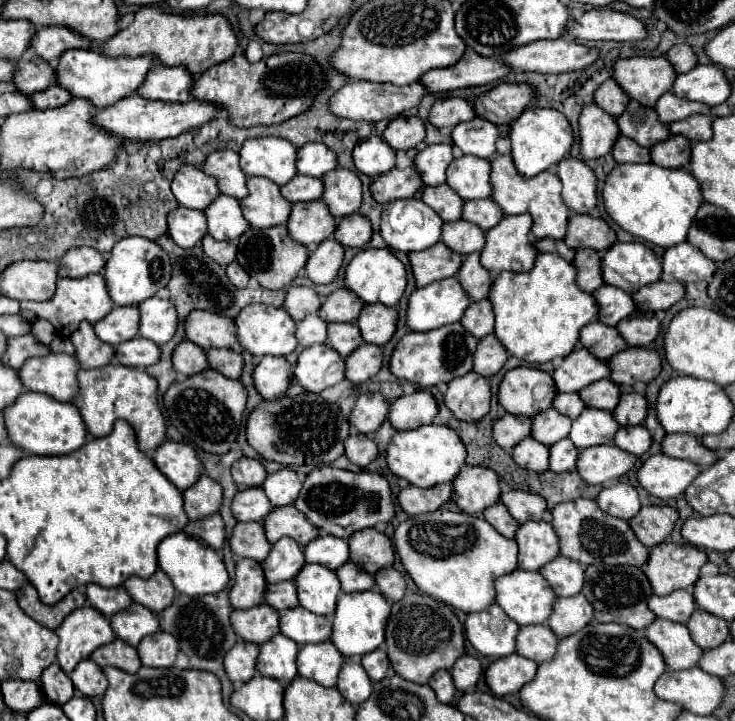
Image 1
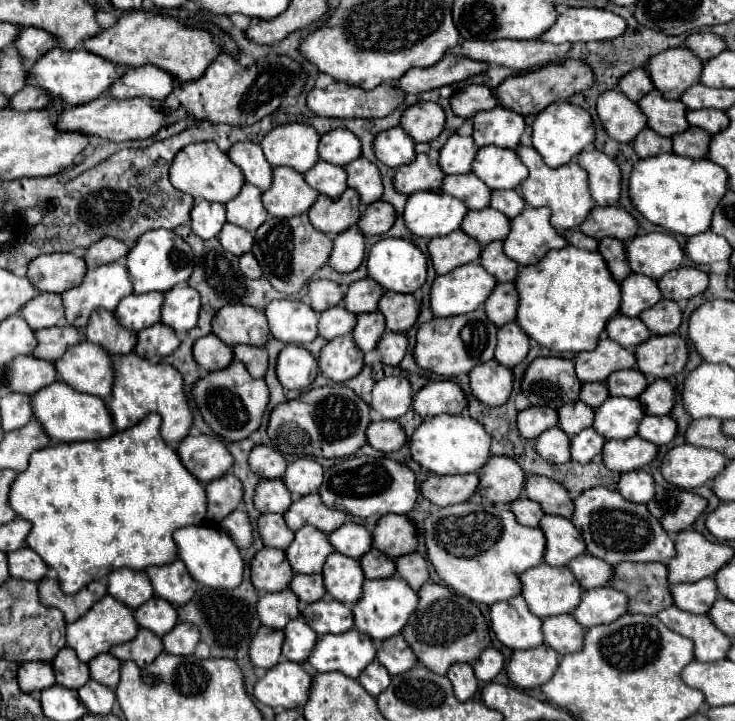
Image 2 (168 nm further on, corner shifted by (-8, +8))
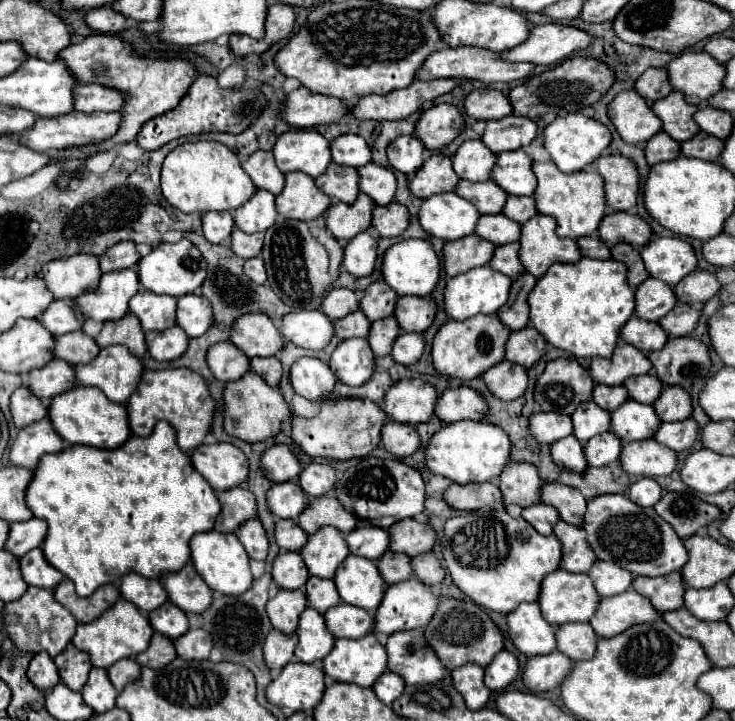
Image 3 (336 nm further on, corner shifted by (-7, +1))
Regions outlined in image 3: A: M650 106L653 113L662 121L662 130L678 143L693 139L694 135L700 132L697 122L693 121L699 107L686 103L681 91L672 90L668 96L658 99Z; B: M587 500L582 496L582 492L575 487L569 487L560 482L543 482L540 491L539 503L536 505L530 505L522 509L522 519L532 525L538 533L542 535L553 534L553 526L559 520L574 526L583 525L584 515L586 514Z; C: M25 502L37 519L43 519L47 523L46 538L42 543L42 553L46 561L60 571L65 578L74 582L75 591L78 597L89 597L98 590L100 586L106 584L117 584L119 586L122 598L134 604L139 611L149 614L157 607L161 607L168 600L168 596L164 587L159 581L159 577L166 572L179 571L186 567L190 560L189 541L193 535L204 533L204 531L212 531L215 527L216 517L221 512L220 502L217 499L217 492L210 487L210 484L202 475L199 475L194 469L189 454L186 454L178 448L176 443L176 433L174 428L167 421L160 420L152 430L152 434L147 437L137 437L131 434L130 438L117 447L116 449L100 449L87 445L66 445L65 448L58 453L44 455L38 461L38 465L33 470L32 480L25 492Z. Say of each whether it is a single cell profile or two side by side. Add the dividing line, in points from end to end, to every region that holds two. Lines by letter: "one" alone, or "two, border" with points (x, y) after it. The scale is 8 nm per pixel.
A: one
B: two, border (539, 502), (549, 504), (557, 512), (559, 519)
C: two, border (158, 579), (143, 577), (137, 573), (127, 573), (118, 584)

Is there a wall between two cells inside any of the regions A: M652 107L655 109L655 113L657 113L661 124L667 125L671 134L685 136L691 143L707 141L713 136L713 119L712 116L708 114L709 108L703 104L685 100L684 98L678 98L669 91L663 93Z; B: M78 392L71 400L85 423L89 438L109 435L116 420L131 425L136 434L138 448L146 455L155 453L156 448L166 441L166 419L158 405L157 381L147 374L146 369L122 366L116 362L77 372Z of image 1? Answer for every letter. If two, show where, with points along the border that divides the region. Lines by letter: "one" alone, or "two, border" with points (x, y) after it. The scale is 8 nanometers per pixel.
A: two, border (707, 113), (692, 113), (687, 117), (677, 119), (668, 126)
B: one

